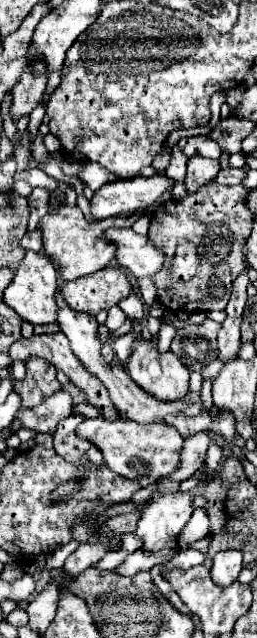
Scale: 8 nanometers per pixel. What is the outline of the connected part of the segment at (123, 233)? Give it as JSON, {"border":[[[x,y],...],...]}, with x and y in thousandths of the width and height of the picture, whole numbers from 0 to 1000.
{"border":[[[420,357],[389,373],[451,386],[459,417],[529,436],[584,436],[630,420],[630,395],[584,386],[576,370],[529,367],[514,357]]]}

